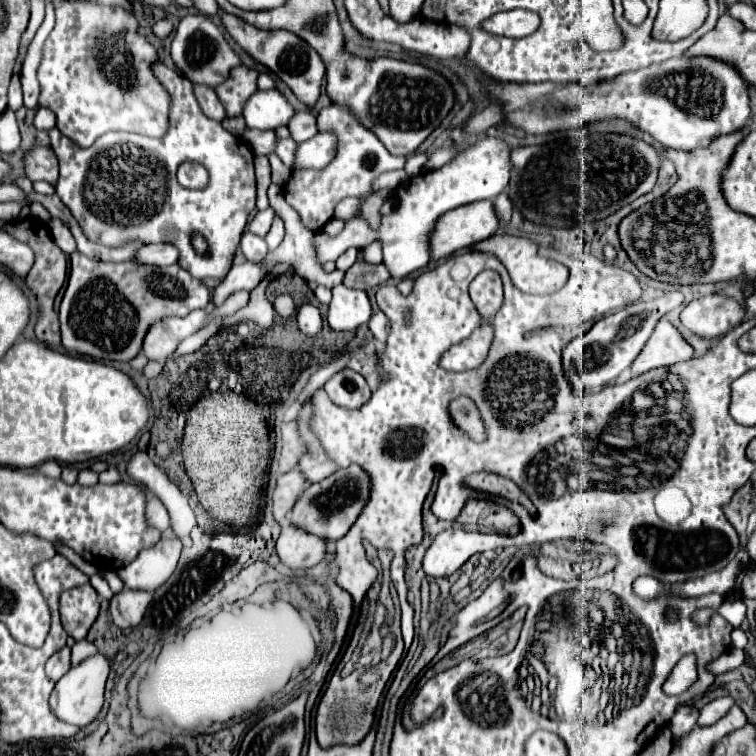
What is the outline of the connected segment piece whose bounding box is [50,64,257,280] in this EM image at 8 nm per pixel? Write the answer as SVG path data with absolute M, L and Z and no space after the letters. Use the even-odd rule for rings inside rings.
M156 64L154 74L166 86L172 96L172 118L170 132L164 138L140 138L138 134L126 132L108 132L100 136L90 148L78 148L72 140L66 140L56 128L50 134L52 150L60 162L60 178L56 182L56 194L70 208L78 224L84 228L90 240L100 240L106 246L122 246L128 240L142 242L168 242L180 248L182 258L178 264L190 270L192 276L218 278L222 280L232 268L234 251L239 246L244 226L248 224L248 214L256 206L257 186L254 168L254 154L248 144L242 144L242 138L232 136L222 124L206 118L196 102L192 82L186 80L180 72ZM186 162L200 162L208 170L209 182L202 190L190 190L180 186L176 180L176 168ZM202 234L208 242L208 254L198 254L192 246L192 235Z

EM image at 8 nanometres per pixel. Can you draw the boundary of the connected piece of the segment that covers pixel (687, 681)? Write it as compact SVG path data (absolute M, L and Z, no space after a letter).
M690 654L690 656L684 656L676 666L674 670L670 672L670 676L666 678L664 682L664 694L668 696L676 696L676 694L682 694L690 684L694 684L694 680L698 678L696 674L696 658Z

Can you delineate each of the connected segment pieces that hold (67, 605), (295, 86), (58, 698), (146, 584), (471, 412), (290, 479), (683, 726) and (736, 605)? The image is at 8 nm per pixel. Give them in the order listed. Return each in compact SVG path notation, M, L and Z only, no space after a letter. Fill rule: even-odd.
M90 584L64 590L60 594L60 618L64 630L74 638L86 638L90 626L98 616L100 600Z
M220 14L226 30L230 32L230 36L260 64L268 66L276 76L280 76L290 88L292 92L298 96L298 100L302 100L308 106L314 106L314 102L320 96L320 86L324 80L324 62L320 60L320 56L316 58L314 48L310 48L310 44L306 44L304 40L300 40L298 36L294 36L292 32L286 30L258 30L250 24L246 24L242 18L232 16L232 14Z
M100 652L94 654L94 656L90 656L90 658L86 658L78 666L72 666L56 682L56 688L54 688L52 696L50 696L50 708L56 712L56 716L60 720L84 728L86 724L90 724L98 716L98 712L102 708L102 702L104 702L104 684L106 684L108 672L110 672L110 662Z
M160 538L154 546L144 548L134 562L118 570L118 574L128 588L154 592L172 576L180 550L182 542L178 538Z
M460 396L450 406L450 412L458 426L462 426L466 432L470 432L470 436L474 436L476 440L482 440L482 422L480 422L478 410L474 408L474 404L470 404L470 400Z
M290 470L282 474L276 480L276 488L272 492L272 504L274 504L274 518L280 522L288 516L290 508L294 506L294 500L306 486L306 480L302 480L302 474L298 470Z
M684 704L676 710L674 718L670 720L670 730L672 730L672 740L678 740L680 736L688 734L694 726L696 726L696 720L700 716L700 710L694 708L692 704Z
M732 600L732 602L724 602L718 610L718 614L722 614L734 628L738 628L742 624L742 620L746 618L746 604L742 600Z

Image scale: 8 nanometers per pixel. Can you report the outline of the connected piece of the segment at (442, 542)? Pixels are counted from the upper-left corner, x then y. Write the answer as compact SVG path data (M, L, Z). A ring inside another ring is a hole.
M468 530L440 532L424 554L422 568L432 576L448 576L460 568L472 554L482 553L482 548L498 548L498 534L482 534Z

